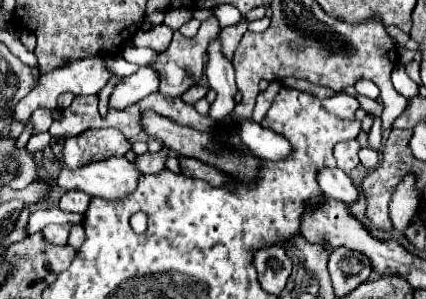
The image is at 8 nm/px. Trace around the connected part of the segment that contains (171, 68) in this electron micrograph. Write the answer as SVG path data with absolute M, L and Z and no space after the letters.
M210 17L206 21L202 21L198 35L196 37L184 37L180 31L174 31L174 39L170 43L170 47L160 53L158 61L152 65L154 69L158 69L160 73L160 93L166 97L178 97L182 95L186 89L190 89L192 85L196 85L204 73L204 65L206 65L206 47L210 45L210 41L214 41L214 37L218 37L222 31L220 23L216 17Z

